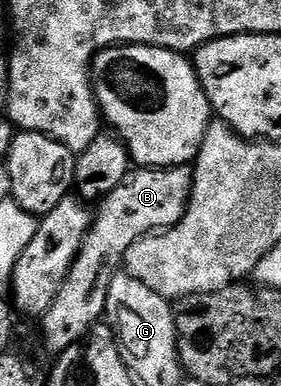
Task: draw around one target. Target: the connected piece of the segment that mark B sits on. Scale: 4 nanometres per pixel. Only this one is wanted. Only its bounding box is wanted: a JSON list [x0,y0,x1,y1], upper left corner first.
[39,165,193,355]

